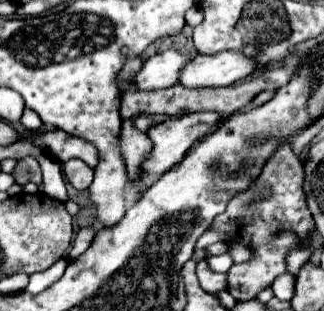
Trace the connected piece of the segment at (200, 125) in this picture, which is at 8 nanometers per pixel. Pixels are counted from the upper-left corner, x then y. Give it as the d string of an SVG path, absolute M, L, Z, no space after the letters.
M203 111L203 113L191 113L191 115L183 115L183 117L173 117L173 119L167 119L167 121L163 121L163 123L153 125L153 127L147 131L153 147L151 147L151 151L145 155L145 159L141 161L139 169L141 169L145 175L153 175L153 173L159 173L159 175L161 175L161 173L169 171L173 165L177 165L177 163L183 159L183 155L191 149L191 145L193 145L197 139L201 139L203 135L211 133L213 127L215 127L219 121L221 121L221 115L219 115L219 113L207 113L207 111Z

